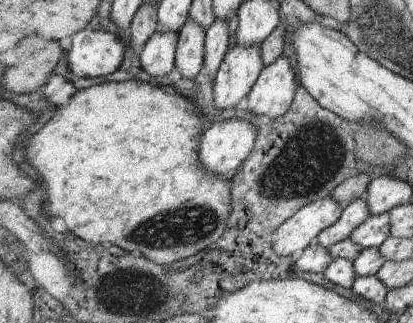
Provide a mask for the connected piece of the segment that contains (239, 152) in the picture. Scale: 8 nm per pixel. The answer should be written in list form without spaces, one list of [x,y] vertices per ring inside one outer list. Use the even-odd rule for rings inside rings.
[[[235,117],[206,127],[199,139],[199,165],[215,175],[233,175],[253,151],[257,133],[259,127]]]

